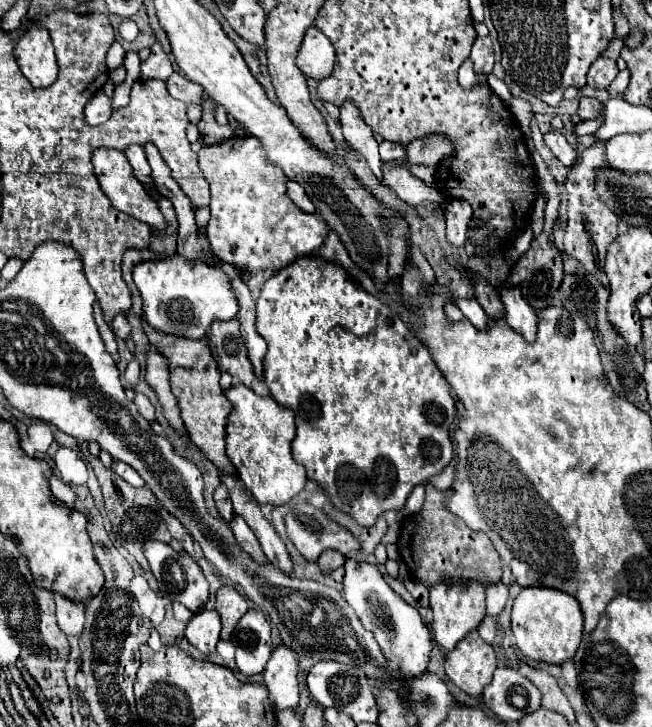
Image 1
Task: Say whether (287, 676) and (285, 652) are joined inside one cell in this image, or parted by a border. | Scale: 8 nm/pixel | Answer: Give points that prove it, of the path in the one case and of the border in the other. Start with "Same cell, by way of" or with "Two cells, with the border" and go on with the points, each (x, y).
Same cell, by way of (286, 664)

